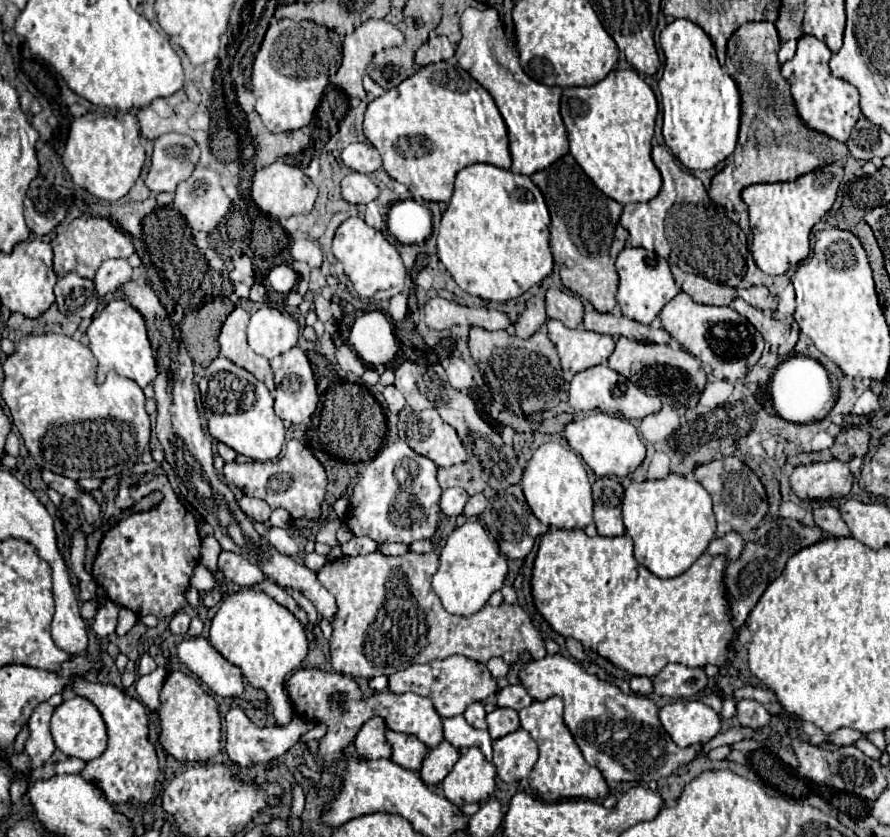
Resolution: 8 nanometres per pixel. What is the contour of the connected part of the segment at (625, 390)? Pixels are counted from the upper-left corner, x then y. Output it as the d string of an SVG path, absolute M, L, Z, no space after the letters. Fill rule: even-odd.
M607 365L589 367L589 369L577 373L571 379L571 383L569 383L569 405L575 411L593 411L593 409L599 409L599 411L605 411L609 415L623 417L623 419L629 419L629 421L643 419L643 417L647 417L651 413L657 413L661 409L661 401L657 397L645 395L629 379L625 379L617 371L609 369Z

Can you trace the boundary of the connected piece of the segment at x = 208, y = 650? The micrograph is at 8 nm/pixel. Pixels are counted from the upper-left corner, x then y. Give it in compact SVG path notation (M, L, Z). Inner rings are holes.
M191 637L177 645L179 659L219 697L237 697L245 691L239 667L223 659L207 639Z

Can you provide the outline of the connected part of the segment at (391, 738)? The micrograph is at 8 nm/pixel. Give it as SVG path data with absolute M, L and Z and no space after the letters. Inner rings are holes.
M387 731L387 741L393 747L393 761L405 769L411 771L419 771L421 763L427 755L427 745L423 741L419 741L419 737L415 735L405 735L405 733L397 733L397 731Z

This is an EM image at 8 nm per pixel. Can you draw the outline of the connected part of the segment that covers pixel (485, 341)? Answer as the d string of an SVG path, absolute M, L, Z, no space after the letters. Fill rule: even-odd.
M471 327L469 349L491 391L495 393L513 391L525 415L541 413L559 405L559 389L563 373L557 349L547 337L545 329L537 331L529 339L519 339L517 335L509 335L507 331L487 331L481 327Z

